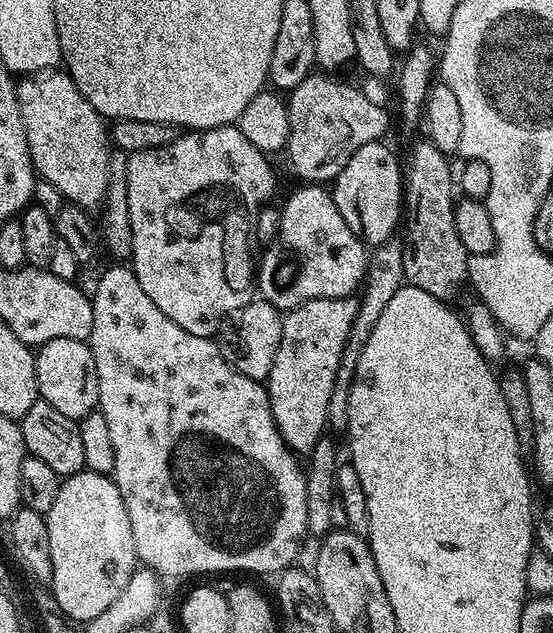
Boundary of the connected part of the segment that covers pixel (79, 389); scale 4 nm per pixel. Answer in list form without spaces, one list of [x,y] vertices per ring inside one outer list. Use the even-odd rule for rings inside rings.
[[[60,337],[37,348],[34,357],[38,394],[48,401],[64,417],[81,420],[98,407],[98,382],[96,381],[96,357],[92,357],[89,342]]]

